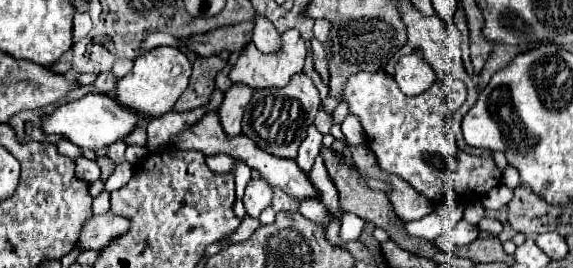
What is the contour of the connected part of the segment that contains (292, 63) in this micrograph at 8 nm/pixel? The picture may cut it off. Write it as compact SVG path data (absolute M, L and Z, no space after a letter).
M290 29L282 35L282 51L280 55L266 55L260 53L254 43L250 43L244 53L238 57L234 69L230 71L230 79L234 83L246 83L252 89L264 89L264 87L284 87L288 85L290 77L294 73L300 73L304 67L304 57L306 57L306 43L300 37L300 33L296 29Z

